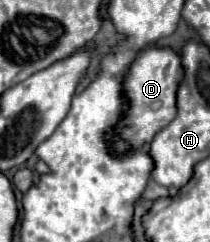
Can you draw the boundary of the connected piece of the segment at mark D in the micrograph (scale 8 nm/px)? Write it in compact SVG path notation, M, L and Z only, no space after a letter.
M147 47L131 65L125 75L125 97L129 99L129 111L121 119L117 133L127 141L129 147L139 149L149 145L157 131L167 127L177 115L177 89L183 79L183 63L179 53L171 47Z

